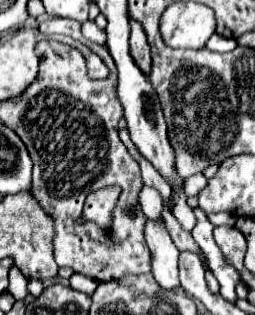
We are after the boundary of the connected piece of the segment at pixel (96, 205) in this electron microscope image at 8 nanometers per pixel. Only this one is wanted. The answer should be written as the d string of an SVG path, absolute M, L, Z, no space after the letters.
M107 187L91 193L83 207L83 219L93 221L97 225L109 225L117 197L119 197L119 187Z

